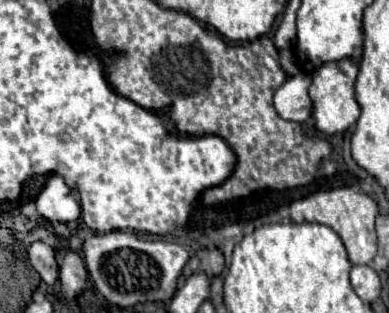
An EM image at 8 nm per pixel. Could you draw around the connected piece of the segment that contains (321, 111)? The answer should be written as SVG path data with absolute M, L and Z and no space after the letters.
M343 60L341 68L337 64L323 64L317 74L313 76L313 82L309 86L309 98L313 102L313 120L315 130L323 136L331 138L339 132L345 132L351 124L357 122L361 114L361 106L355 100L355 80L357 80L357 64L351 60Z

